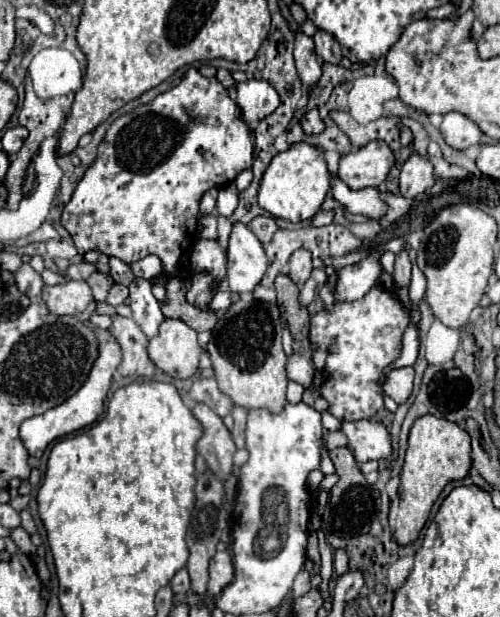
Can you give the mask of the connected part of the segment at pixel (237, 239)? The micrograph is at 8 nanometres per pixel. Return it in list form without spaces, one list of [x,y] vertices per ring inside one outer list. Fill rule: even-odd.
[[[235,223],[227,247],[227,279],[233,293],[249,293],[261,281],[267,269],[267,257],[253,235],[243,223]]]

